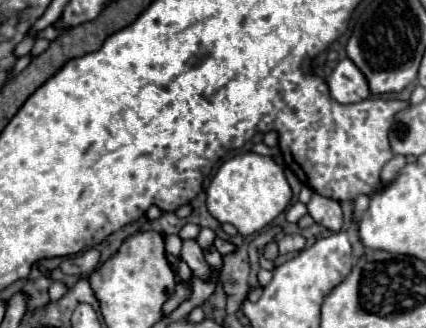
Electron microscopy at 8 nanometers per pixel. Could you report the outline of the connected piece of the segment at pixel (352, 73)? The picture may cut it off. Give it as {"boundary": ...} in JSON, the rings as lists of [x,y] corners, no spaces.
{"boundary":[[[350,58],[340,60],[338,66],[332,70],[328,78],[328,88],[330,96],[340,104],[354,104],[370,98],[368,82]]]}

